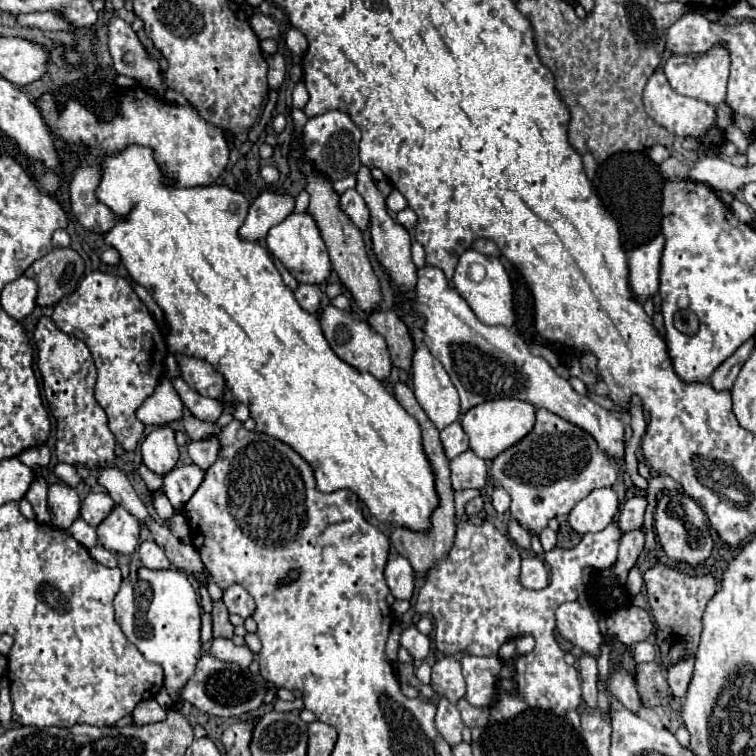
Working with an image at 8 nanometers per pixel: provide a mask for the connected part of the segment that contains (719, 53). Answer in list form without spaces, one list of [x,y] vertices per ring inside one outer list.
[[[717,43],[713,45],[709,51],[691,57],[691,55],[673,55],[667,59],[667,63],[663,65],[663,71],[669,79],[669,85],[687,97],[711,103],[711,105],[719,105],[725,99],[725,89],[727,89],[727,77],[729,77],[729,65],[731,65],[731,55],[725,47],[725,43]]]

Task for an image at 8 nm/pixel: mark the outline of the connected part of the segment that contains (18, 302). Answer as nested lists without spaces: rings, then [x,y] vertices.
[[[25,275],[7,283],[1,293],[1,307],[17,321],[33,313],[37,299],[37,283]]]

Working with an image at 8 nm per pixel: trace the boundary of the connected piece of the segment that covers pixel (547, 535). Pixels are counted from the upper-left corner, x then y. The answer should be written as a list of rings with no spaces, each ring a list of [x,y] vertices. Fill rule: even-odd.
[[[545,527],[545,529],[541,529],[541,531],[539,531],[539,539],[541,539],[541,545],[543,545],[543,549],[545,549],[545,551],[551,551],[551,549],[555,547],[557,533],[555,533],[553,529]]]

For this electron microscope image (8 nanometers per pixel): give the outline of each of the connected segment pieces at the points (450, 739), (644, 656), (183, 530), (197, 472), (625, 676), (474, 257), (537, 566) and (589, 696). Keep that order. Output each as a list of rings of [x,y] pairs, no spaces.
[[[441,697],[437,703],[435,723],[437,723],[437,731],[445,737],[445,741],[449,745],[461,743],[461,729],[463,729],[461,713],[459,713],[457,705],[451,703],[447,697]]]
[[[641,641],[633,647],[633,655],[635,655],[635,661],[637,663],[649,663],[649,661],[655,661],[657,657],[657,649],[651,641]]]
[[[173,515],[173,535],[175,537],[187,537],[189,535],[189,523],[187,523],[187,519],[183,517],[183,515]]]
[[[197,465],[175,467],[171,473],[167,473],[167,479],[163,479],[163,483],[165,483],[165,495],[171,501],[171,505],[183,509],[185,503],[191,499],[191,495],[199,489],[203,475],[205,471],[199,469]]]
[[[621,667],[619,669],[613,669],[611,671],[611,677],[609,677],[609,691],[629,711],[637,713],[641,709],[641,699],[639,699],[637,687],[635,687],[635,679],[631,677],[629,671],[625,671]]]
[[[467,249],[459,257],[459,265],[453,275],[453,283],[459,291],[459,295],[469,303],[473,313],[479,321],[487,325],[503,325],[513,327],[515,325],[515,311],[513,311],[513,287],[509,281],[509,275],[501,261],[497,257],[485,257],[473,249]]]
[[[527,555],[521,563],[521,583],[527,589],[545,589],[549,585],[545,561],[537,555]]]
[[[585,653],[579,659],[579,675],[581,675],[581,687],[583,687],[583,701],[587,707],[597,707],[597,661],[593,655]]]

